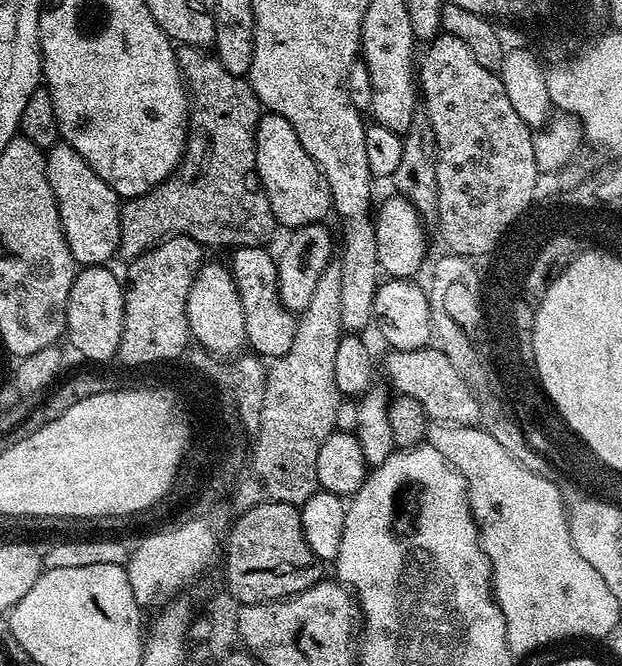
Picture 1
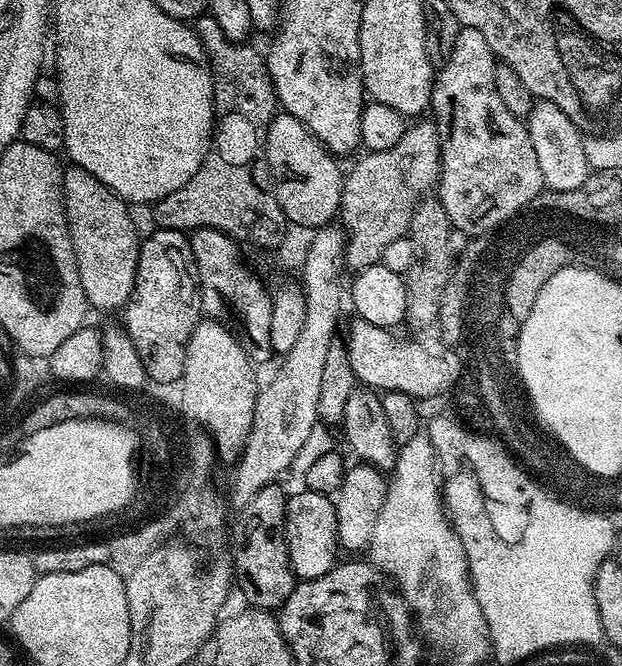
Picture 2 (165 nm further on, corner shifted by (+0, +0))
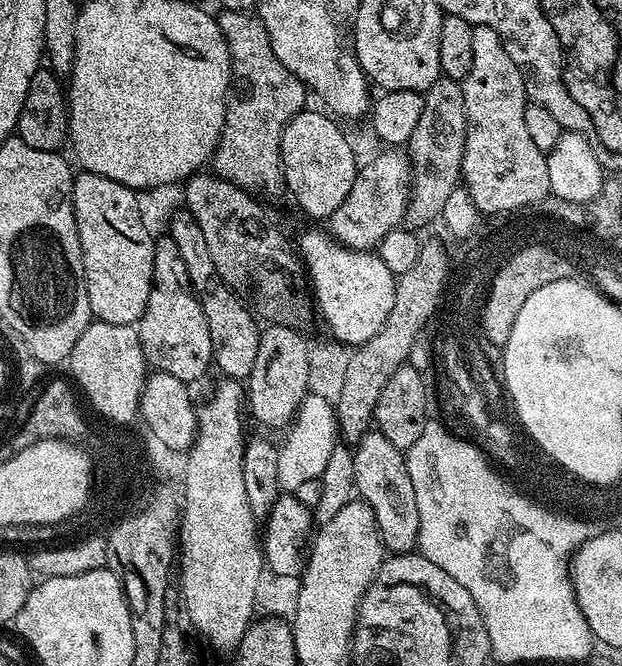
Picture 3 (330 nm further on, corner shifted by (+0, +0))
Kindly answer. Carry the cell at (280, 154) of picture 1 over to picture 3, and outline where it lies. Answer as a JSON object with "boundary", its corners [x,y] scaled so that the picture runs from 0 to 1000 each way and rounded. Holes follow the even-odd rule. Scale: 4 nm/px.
{"boundary":[[[519,167],[481,168],[463,185],[450,215],[450,246],[457,252],[458,284],[476,299],[476,306],[495,324],[519,332],[550,309],[576,257],[572,228],[553,206],[542,182]]]}

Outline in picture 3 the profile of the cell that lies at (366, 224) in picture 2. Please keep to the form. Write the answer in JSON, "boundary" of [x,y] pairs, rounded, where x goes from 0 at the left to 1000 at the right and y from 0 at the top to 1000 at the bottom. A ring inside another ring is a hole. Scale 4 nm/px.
{"boundary":[[[715,114],[696,123],[680,140],[682,158],[672,191],[659,201],[653,218],[661,248],[659,305],[654,335],[677,345],[693,330],[706,332],[714,321],[717,297],[741,275],[740,251],[749,204],[749,162],[743,153],[741,122]]]}

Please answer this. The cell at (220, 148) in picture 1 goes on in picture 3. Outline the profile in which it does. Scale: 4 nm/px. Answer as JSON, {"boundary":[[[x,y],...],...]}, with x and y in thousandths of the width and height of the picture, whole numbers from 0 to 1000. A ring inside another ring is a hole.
{"boundary":[[[405,18],[346,20],[350,45],[357,45],[357,57],[363,57],[370,87],[373,89],[373,131],[367,155],[360,165],[360,194],[354,203],[354,216],[344,230],[346,263],[368,270],[376,279],[405,290],[413,297],[424,294],[458,293],[457,252],[450,246],[450,215],[460,189],[481,168],[490,167],[489,125],[447,93],[447,81],[441,81],[441,69],[434,69],[434,51],[428,51],[428,39],[416,24]]]}

